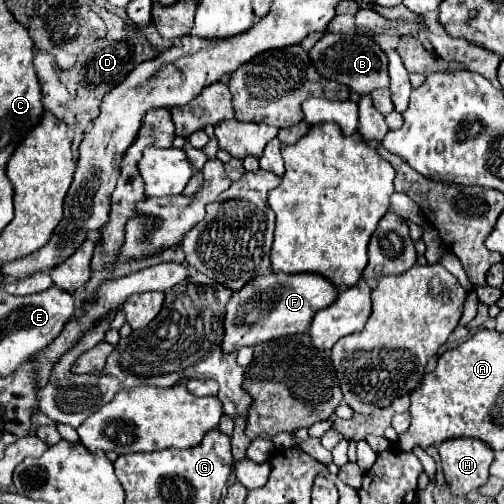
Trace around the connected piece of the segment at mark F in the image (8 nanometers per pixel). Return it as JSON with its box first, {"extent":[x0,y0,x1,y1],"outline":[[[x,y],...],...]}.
{"extent":[223,273,335,353],"outline":[[[269,273],[249,281],[241,291],[233,293],[227,303],[227,315],[223,321],[225,337],[223,351],[233,353],[241,347],[255,347],[269,339],[279,339],[285,335],[305,333],[311,325],[313,315],[335,301],[335,287],[331,287],[321,275],[285,275]]]}

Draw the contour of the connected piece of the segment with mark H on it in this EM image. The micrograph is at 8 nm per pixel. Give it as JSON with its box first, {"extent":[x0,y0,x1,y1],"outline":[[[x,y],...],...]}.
{"extent":[439,437,493,495],"outline":[[[459,437],[439,445],[441,467],[453,495],[467,495],[489,479],[493,451],[479,439]]]}

